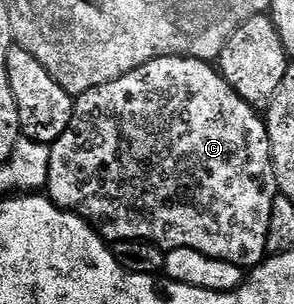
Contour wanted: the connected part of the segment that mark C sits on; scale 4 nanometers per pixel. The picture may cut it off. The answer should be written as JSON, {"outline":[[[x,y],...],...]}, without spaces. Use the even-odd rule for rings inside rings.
{"outline":[[[158,55],[153,61],[133,69],[133,73],[125,73],[125,77],[109,81],[109,85],[89,89],[89,93],[78,96],[74,104],[75,112],[71,115],[65,133],[61,133],[56,143],[50,144],[51,160],[48,165],[45,194],[51,202],[87,220],[99,232],[101,238],[112,244],[126,239],[142,239],[144,243],[154,243],[159,249],[197,249],[209,257],[229,261],[244,269],[258,267],[268,258],[267,234],[271,231],[271,214],[275,211],[277,188],[267,125],[264,116],[247,104],[231,88],[229,81],[225,81],[214,62],[180,55]]]}

